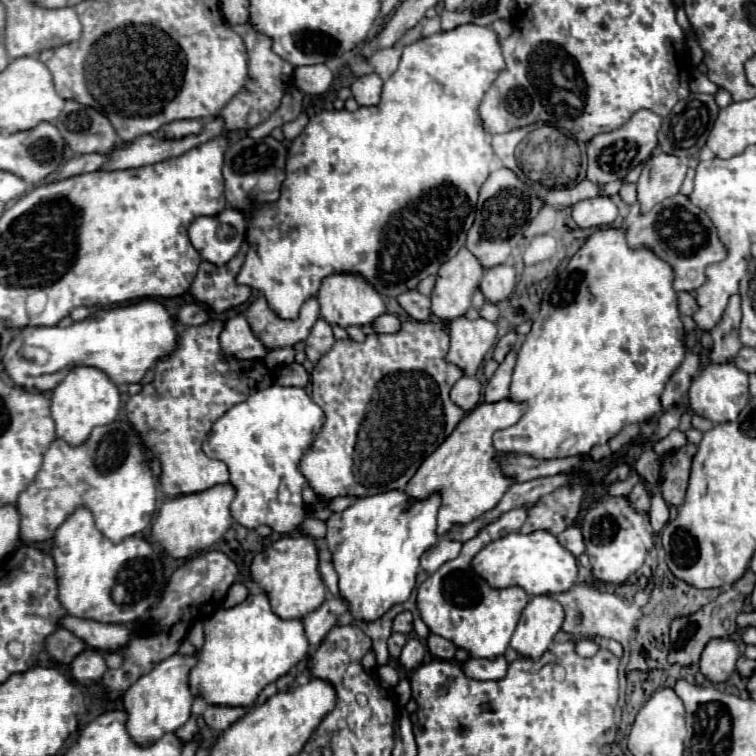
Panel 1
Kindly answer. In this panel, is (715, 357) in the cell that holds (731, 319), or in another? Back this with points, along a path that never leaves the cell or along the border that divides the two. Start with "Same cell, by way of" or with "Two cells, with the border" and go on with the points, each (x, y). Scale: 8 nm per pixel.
Same cell, by way of (717, 338)

